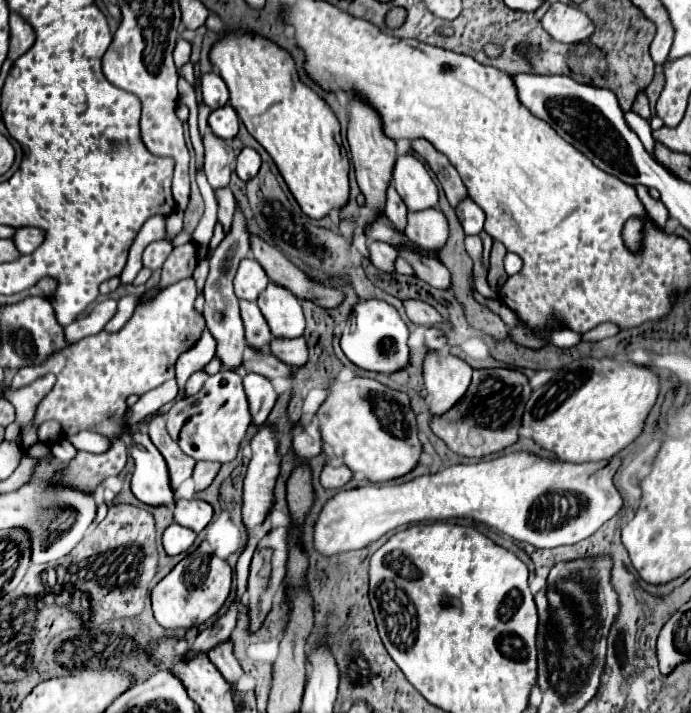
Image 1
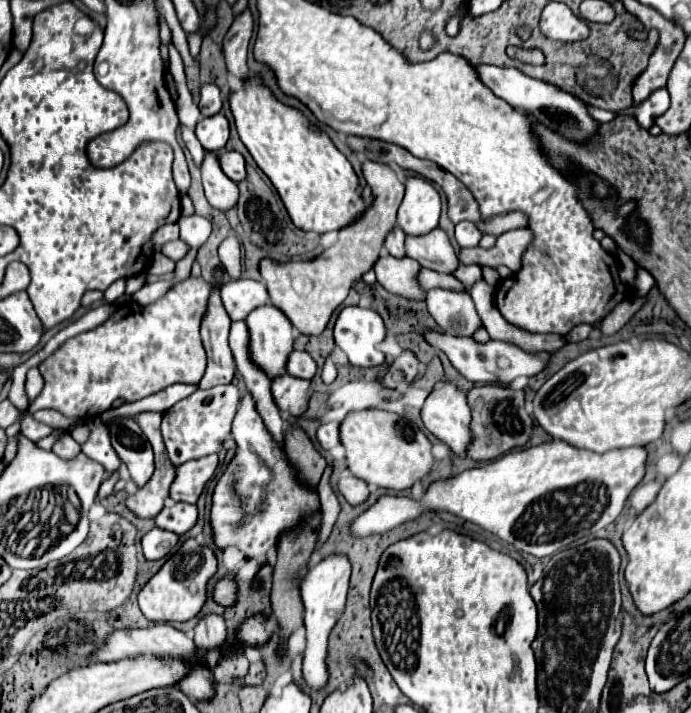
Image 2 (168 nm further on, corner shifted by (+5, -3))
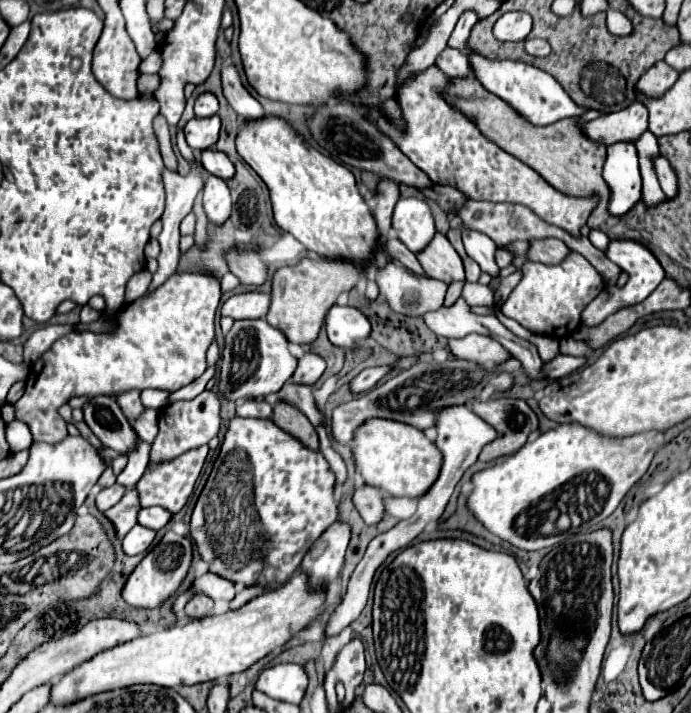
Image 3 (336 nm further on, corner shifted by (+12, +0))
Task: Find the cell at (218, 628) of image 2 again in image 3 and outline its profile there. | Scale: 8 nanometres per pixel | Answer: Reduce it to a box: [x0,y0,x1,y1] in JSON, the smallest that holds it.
[186,595,212,619]

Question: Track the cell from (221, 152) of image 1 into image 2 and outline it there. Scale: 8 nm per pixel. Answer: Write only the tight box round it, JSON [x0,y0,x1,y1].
[201,152,239,212]

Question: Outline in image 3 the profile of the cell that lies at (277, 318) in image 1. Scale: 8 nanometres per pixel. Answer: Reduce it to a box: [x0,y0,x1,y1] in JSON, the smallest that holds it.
[220,319,296,403]

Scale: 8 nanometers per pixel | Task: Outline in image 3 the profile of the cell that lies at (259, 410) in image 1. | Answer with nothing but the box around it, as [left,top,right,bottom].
[190,419,338,587]

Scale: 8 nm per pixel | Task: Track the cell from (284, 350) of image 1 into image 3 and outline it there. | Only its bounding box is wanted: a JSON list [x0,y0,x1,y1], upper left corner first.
[292,353,326,385]

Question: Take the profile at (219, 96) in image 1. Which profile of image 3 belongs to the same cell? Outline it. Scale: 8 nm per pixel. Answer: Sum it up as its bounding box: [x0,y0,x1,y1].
[194,91,218,117]

